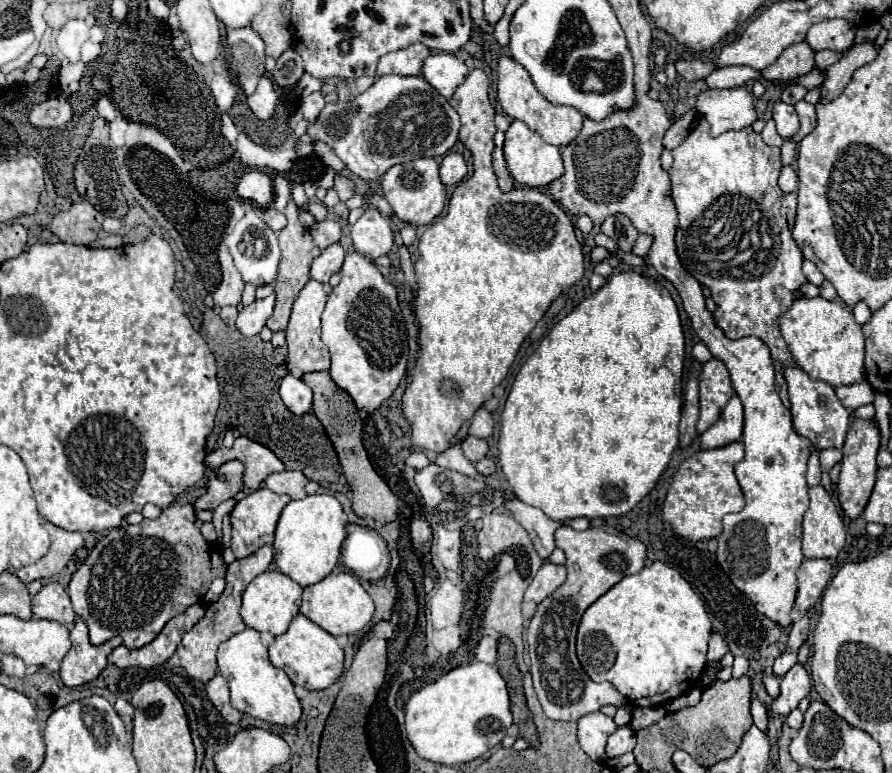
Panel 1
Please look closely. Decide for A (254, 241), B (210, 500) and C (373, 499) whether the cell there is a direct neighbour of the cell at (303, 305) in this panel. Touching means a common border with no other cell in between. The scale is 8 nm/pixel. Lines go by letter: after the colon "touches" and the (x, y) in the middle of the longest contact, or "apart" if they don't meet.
A: apart
B: apart
C: touches (314, 371)

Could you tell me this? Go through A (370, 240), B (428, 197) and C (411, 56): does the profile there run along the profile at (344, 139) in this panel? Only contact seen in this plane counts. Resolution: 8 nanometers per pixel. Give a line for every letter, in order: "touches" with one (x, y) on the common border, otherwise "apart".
A: apart
B: touches (408, 161)
C: touches (398, 75)

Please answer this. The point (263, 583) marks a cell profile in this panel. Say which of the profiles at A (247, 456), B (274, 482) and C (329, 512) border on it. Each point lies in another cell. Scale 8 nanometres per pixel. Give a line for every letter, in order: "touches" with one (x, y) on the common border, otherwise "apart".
A: apart
B: apart
C: touches (290, 577)

